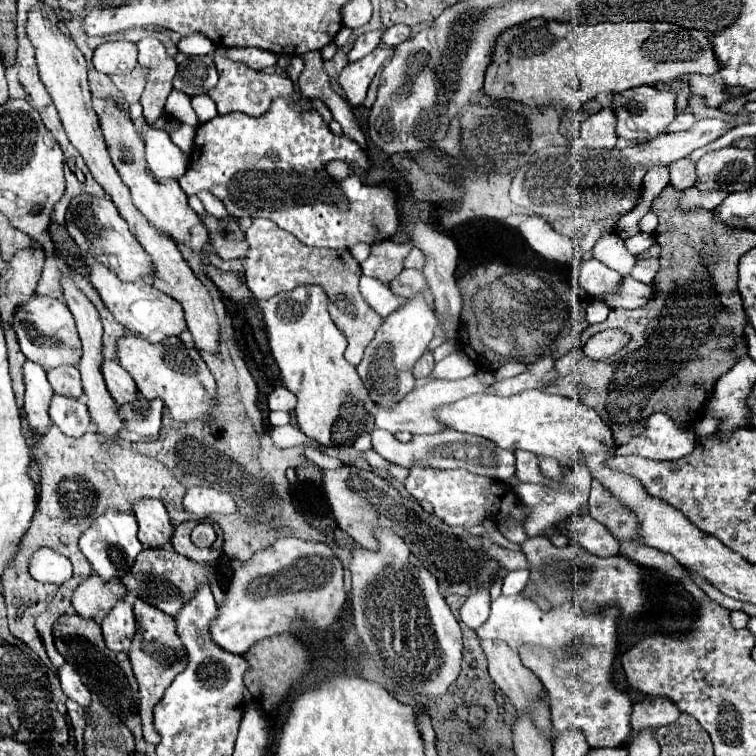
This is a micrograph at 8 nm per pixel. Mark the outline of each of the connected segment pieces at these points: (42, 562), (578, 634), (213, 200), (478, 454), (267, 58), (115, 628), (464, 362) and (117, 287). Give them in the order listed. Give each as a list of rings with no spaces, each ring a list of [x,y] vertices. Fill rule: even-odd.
[[[40,548],[38,552],[34,552],[30,560],[30,572],[32,572],[32,578],[38,582],[64,584],[72,576],[72,564],[66,556],[50,548]]]
[[[500,596],[492,602],[490,618],[484,626],[476,630],[480,638],[492,638],[492,640],[504,640],[512,648],[518,648],[520,658],[526,668],[530,668],[540,682],[546,688],[550,708],[552,708],[552,724],[558,732],[564,730],[578,730],[586,736],[590,748],[616,748],[622,746],[630,732],[630,714],[632,714],[633,702],[625,692],[620,692],[612,684],[612,662],[616,656],[618,646],[618,634],[616,634],[616,608],[608,608],[598,614],[582,612],[574,601],[552,609],[552,612],[542,612],[532,600],[526,600],[522,596]],[[576,638],[580,638],[574,658],[572,660],[556,660],[550,656],[548,648],[564,648],[574,644]]]
[[[200,192],[198,198],[202,200],[202,204],[204,204],[204,208],[206,208],[208,214],[212,214],[212,216],[216,216],[216,218],[220,218],[220,220],[236,220],[232,214],[228,214],[226,206],[224,206],[216,196],[212,196],[212,194],[208,194],[208,192]]]
[[[376,429],[371,433],[372,447],[375,452],[384,459],[398,464],[398,466],[432,466],[432,468],[466,468],[472,474],[482,474],[494,480],[508,480],[514,476],[516,472],[516,458],[512,450],[504,450],[504,448],[496,448],[496,444],[492,444],[490,440],[484,440],[480,436],[472,436],[472,434],[462,434],[458,430],[442,430],[436,434],[422,434],[422,436],[414,436],[408,444],[402,444],[388,431]]]
[[[220,46],[230,60],[244,62],[248,68],[254,70],[264,70],[268,66],[274,66],[274,54],[260,50],[260,48],[224,48]]]
[[[122,600],[112,608],[112,612],[102,620],[104,642],[114,652],[128,652],[132,638],[136,634],[136,620],[132,614],[132,606]]]
[[[454,352],[450,356],[446,356],[444,360],[436,362],[434,370],[432,370],[432,378],[448,378],[448,380],[456,380],[456,378],[464,378],[476,372],[476,366],[470,362],[470,358],[464,352]]]
[[[98,262],[90,264],[88,280],[92,282],[96,292],[104,300],[106,308],[112,312],[112,316],[138,338],[158,344],[170,336],[180,336],[188,328],[182,306],[176,300],[172,300],[170,296],[166,296],[164,292],[160,292],[158,288],[154,288],[150,282],[144,282],[144,280],[122,282],[122,280],[118,280],[118,276],[114,272],[110,272],[108,268],[104,268]]]

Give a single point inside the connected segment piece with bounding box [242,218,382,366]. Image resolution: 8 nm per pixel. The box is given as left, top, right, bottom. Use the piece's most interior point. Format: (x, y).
(276, 261)

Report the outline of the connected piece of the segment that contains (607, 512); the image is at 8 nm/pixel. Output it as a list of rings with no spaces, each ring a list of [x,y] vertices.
[[[596,480],[592,482],[588,512],[592,518],[602,522],[614,538],[636,540],[636,518],[618,500],[612,500],[612,496],[608,496],[608,492],[604,492]]]

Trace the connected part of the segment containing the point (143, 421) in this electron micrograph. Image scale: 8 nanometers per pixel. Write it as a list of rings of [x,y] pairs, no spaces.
[[[140,396],[136,404],[118,406],[118,412],[124,420],[124,432],[120,432],[120,440],[148,442],[156,440],[160,434],[162,400],[144,400],[144,396]]]

